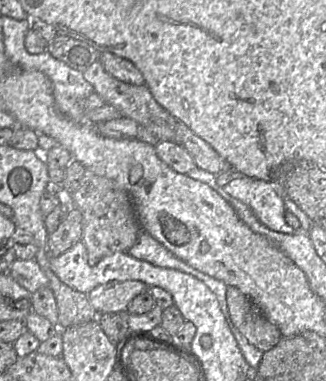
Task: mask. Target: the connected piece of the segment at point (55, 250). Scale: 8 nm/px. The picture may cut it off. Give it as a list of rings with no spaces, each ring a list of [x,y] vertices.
[[[72,208],[57,229],[48,234],[47,254],[57,257],[82,239],[82,214]]]

